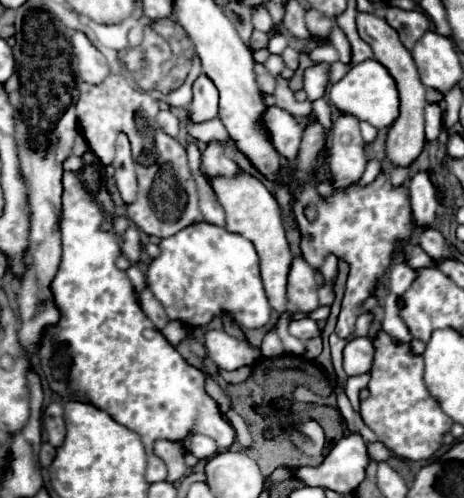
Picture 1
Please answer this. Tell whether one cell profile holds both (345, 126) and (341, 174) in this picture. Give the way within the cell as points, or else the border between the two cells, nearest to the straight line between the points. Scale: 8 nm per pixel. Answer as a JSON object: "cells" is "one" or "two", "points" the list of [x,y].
{"cells":"one","points":[[337,138]]}

